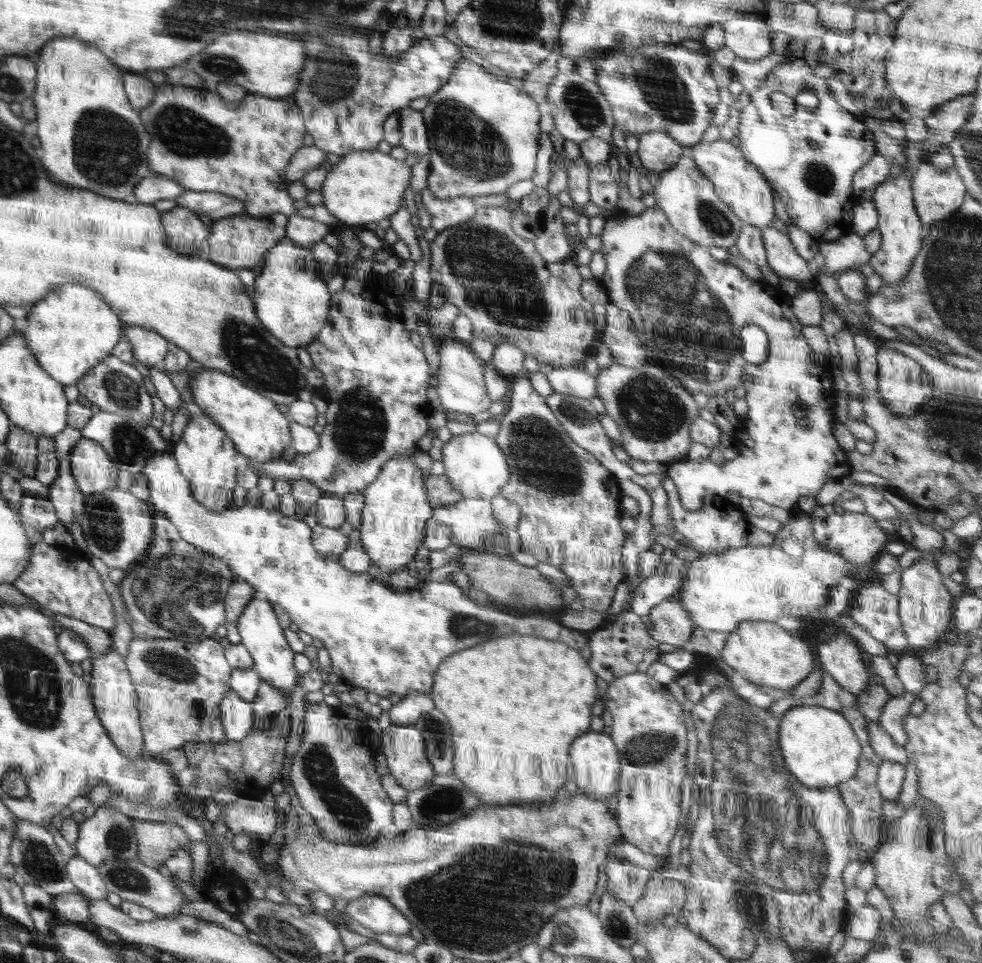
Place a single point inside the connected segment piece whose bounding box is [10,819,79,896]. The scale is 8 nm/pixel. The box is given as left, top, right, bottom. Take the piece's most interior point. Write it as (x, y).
(33, 853)

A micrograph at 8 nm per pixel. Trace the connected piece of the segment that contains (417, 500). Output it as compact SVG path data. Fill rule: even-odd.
M411 456L394 457L384 463L378 476L363 492L365 504L359 530L360 544L364 547L371 564L380 568L382 572L398 572L404 567L411 566L418 552L418 546L422 545L425 527L433 512L426 496L423 479L421 470L415 465Z

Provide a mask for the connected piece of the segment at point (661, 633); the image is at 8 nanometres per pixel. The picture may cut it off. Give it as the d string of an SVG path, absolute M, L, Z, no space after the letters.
M676 596L654 606L648 618L648 635L659 644L670 644L677 648L682 648L686 642L690 642L692 632L696 628Z

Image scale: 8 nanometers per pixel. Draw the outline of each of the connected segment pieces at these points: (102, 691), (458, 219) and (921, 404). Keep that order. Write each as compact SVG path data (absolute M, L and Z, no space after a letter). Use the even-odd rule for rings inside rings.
M117 651L107 652L92 658L91 687L94 693L94 704L101 723L105 725L106 732L117 745L118 750L129 759L144 759L142 756L142 733L138 724L138 709L136 708L136 689L132 686L128 676L127 666L124 666L122 657Z
M424 190L421 196L421 202L431 216L431 227L438 233L470 220L477 211L476 203L466 196L442 200L434 197L428 190Z
M886 347L879 349L877 363L877 391L882 395L883 403L890 412L904 416L913 415L920 409L926 408L926 404L933 398L935 392L931 387L931 378L921 364L897 350Z

